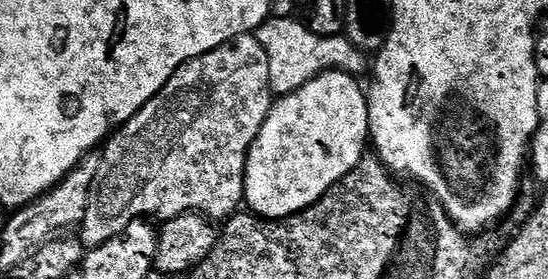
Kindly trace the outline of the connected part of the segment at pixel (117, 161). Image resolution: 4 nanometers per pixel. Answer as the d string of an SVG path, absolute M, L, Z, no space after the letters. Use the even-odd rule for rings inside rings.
M255 34L233 38L229 44L222 44L221 47L209 50L205 54L182 64L173 74L173 78L169 78L167 85L134 118L124 124L121 130L116 131L106 141L105 147L102 149L103 154L101 152L99 169L95 181L92 182L91 193L88 196L88 209L85 210L83 215L81 225L83 244L88 249L97 248L113 238L121 236L128 226L142 221L144 218L150 218L155 222L166 222L178 216L184 216L186 212L198 212L199 215L208 217L212 221L223 222L236 215L245 200L243 183L247 177L247 150L253 146L265 118L271 112L272 103L273 93L269 80L269 58L266 57L265 50Z

